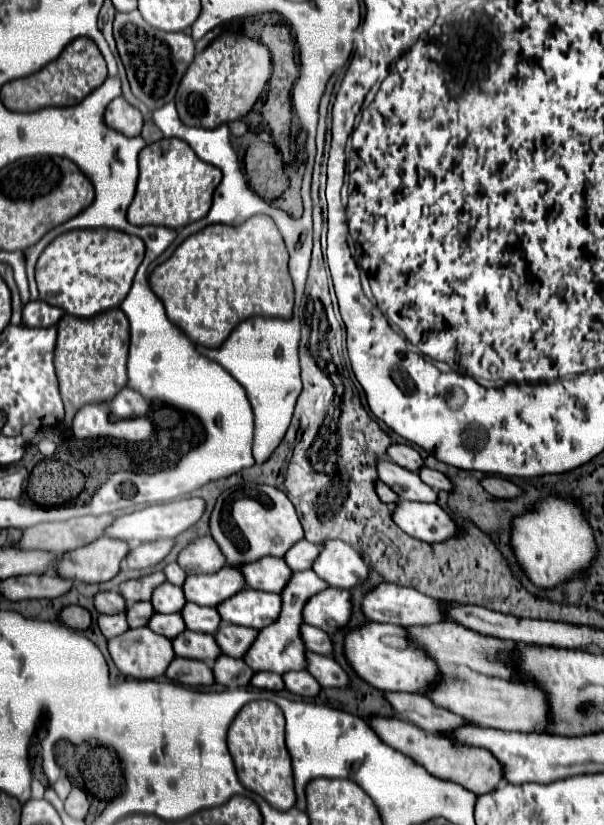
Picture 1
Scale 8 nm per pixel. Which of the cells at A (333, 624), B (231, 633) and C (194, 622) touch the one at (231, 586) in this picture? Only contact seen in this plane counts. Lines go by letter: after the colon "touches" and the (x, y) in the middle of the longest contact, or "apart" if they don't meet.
A: apart
B: apart
C: touches (201, 605)

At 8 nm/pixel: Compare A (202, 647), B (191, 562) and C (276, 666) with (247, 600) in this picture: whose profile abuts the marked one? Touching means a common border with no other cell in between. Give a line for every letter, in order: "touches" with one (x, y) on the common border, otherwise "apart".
A: apart
B: apart
C: touches (278, 616)

